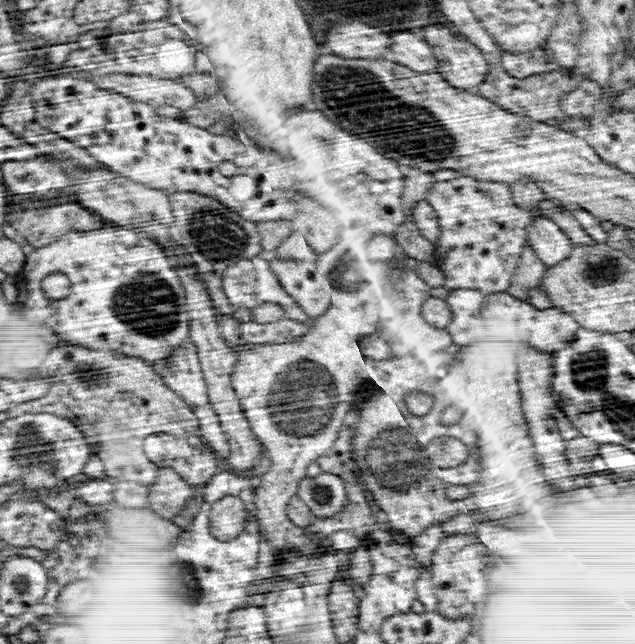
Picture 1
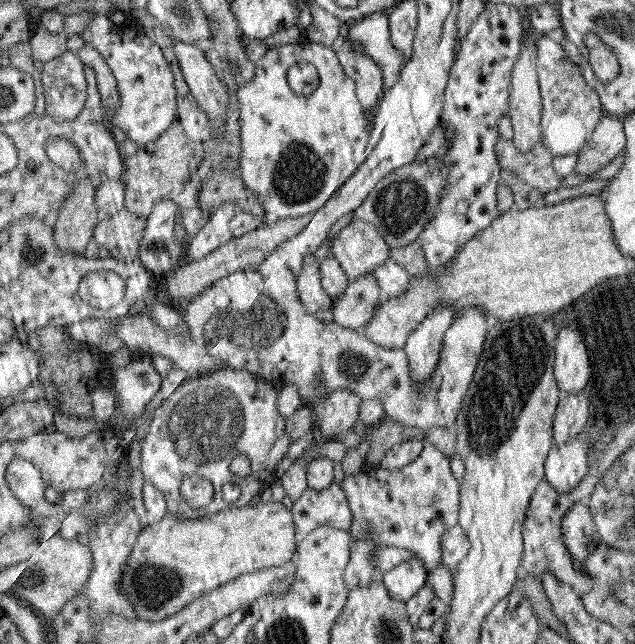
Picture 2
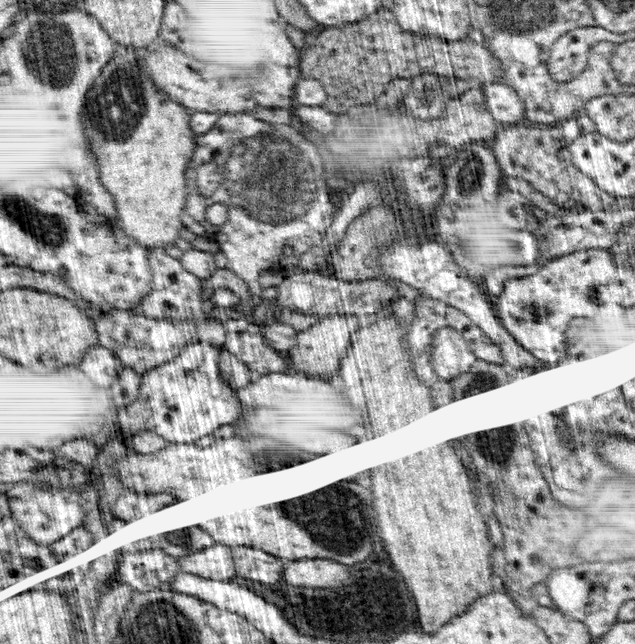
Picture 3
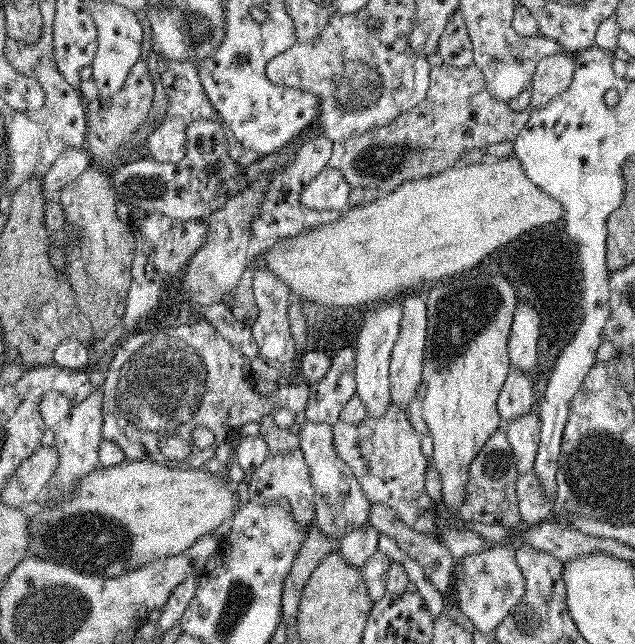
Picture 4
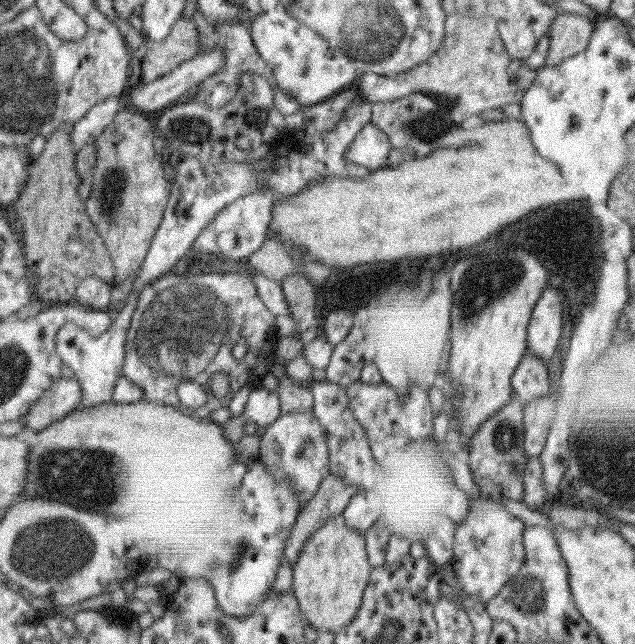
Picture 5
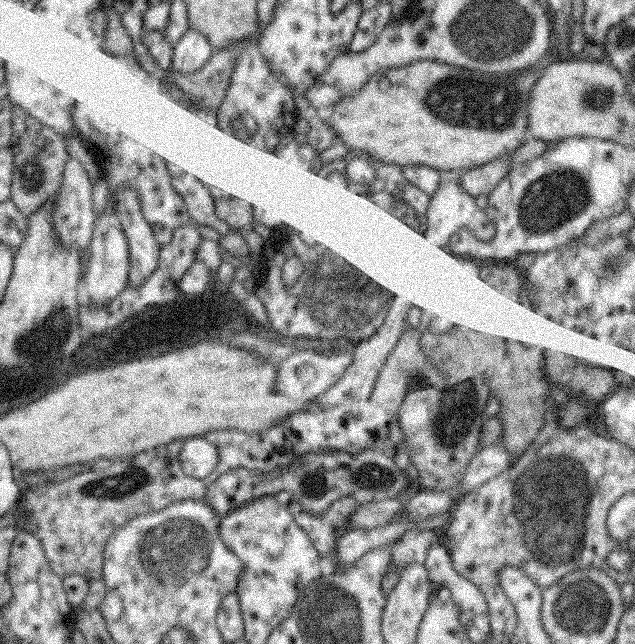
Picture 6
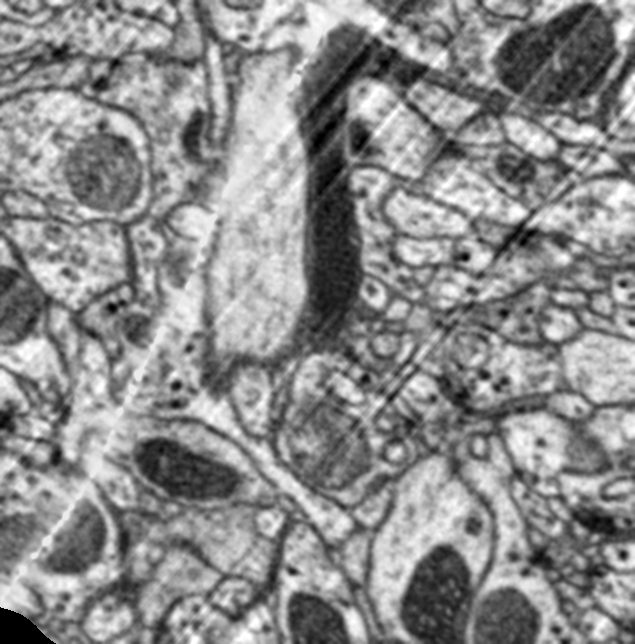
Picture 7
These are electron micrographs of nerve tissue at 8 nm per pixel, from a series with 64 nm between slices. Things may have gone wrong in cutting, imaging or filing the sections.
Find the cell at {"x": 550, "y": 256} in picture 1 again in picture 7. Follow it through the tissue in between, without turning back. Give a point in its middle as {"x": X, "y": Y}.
{"x": 558, "y": 323}

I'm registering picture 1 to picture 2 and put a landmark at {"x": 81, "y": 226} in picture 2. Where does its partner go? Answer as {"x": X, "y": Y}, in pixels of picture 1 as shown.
{"x": 163, "y": 529}

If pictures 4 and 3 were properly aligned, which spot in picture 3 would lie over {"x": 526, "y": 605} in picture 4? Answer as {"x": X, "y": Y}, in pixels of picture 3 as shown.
{"x": 30, "y": 541}

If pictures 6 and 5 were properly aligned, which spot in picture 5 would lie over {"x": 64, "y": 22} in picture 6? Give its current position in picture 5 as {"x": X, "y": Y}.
{"x": 487, "y": 551}

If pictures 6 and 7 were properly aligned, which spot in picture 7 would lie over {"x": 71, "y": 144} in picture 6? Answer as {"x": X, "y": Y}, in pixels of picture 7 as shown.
{"x": 535, "y": 214}

